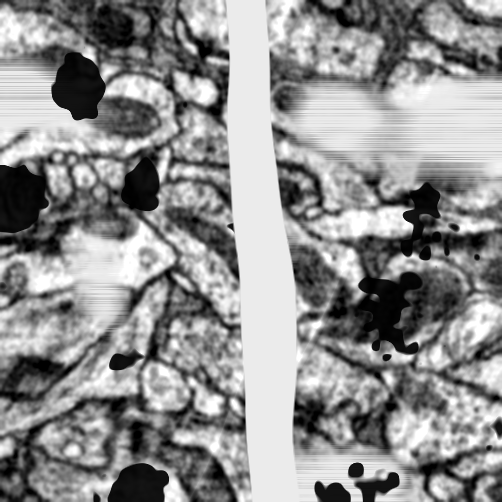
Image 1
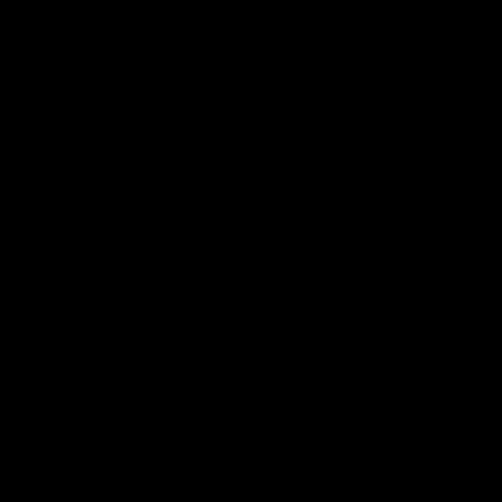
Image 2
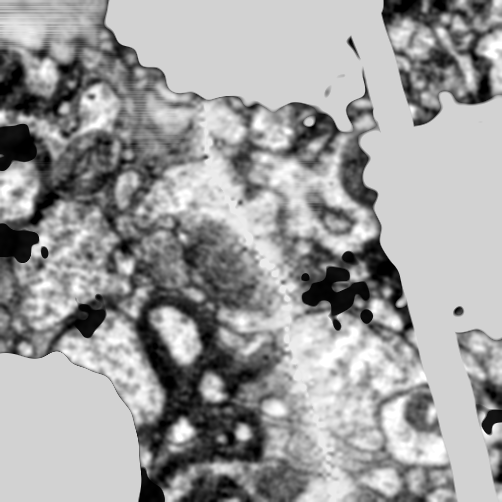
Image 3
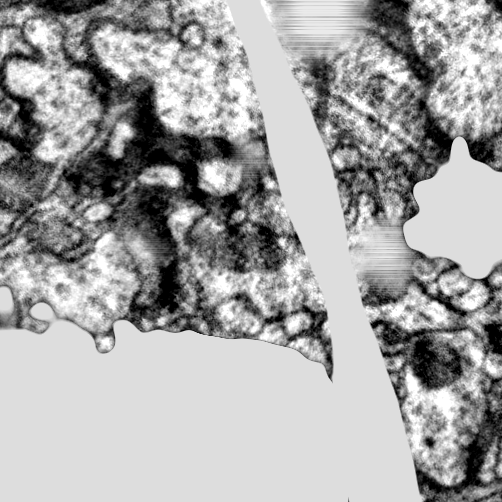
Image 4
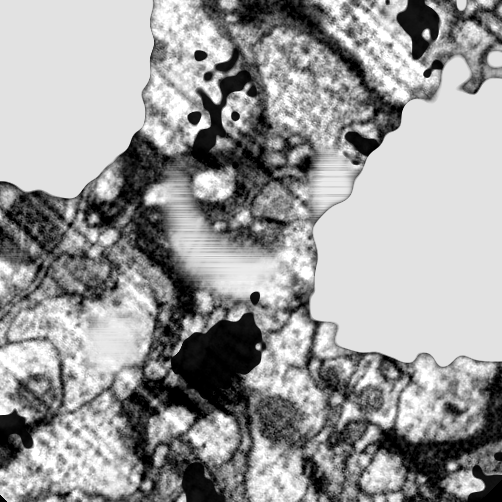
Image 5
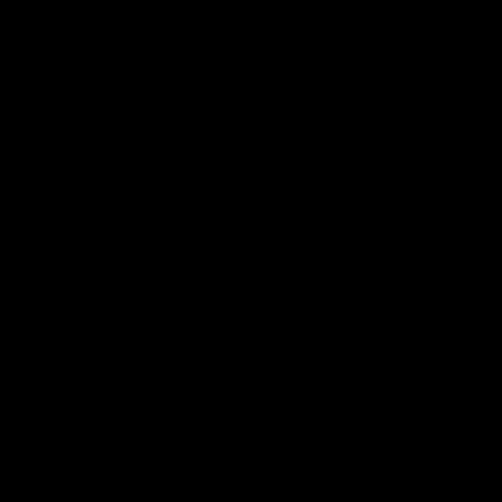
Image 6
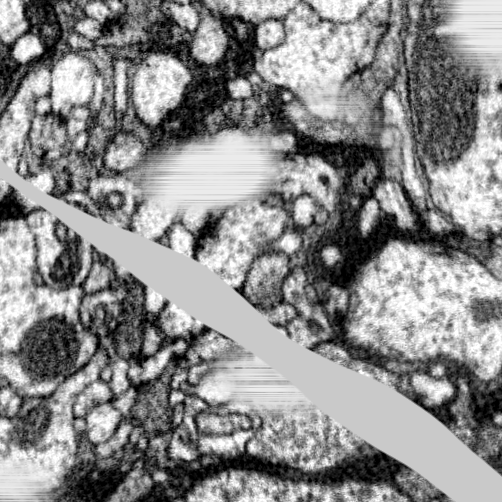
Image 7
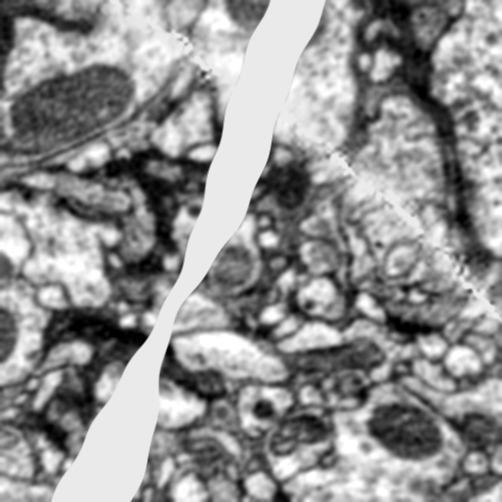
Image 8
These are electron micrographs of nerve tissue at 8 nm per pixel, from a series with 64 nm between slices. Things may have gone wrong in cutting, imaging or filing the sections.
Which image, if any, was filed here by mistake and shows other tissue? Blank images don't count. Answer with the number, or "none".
1

